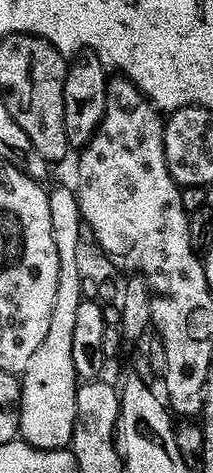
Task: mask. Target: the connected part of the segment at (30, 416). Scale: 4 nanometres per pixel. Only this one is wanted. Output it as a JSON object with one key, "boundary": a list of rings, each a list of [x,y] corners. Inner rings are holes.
{"boundary":[[[71,186],[48,191],[54,245],[58,249],[58,294],[54,297],[54,313],[50,313],[50,333],[46,333],[46,341],[34,349],[34,357],[30,357],[30,365],[26,365],[20,379],[19,438],[43,451],[67,448],[72,442],[74,429],[78,380],[70,337],[74,333],[76,311],[82,298],[79,255],[82,216],[76,197]]]}

